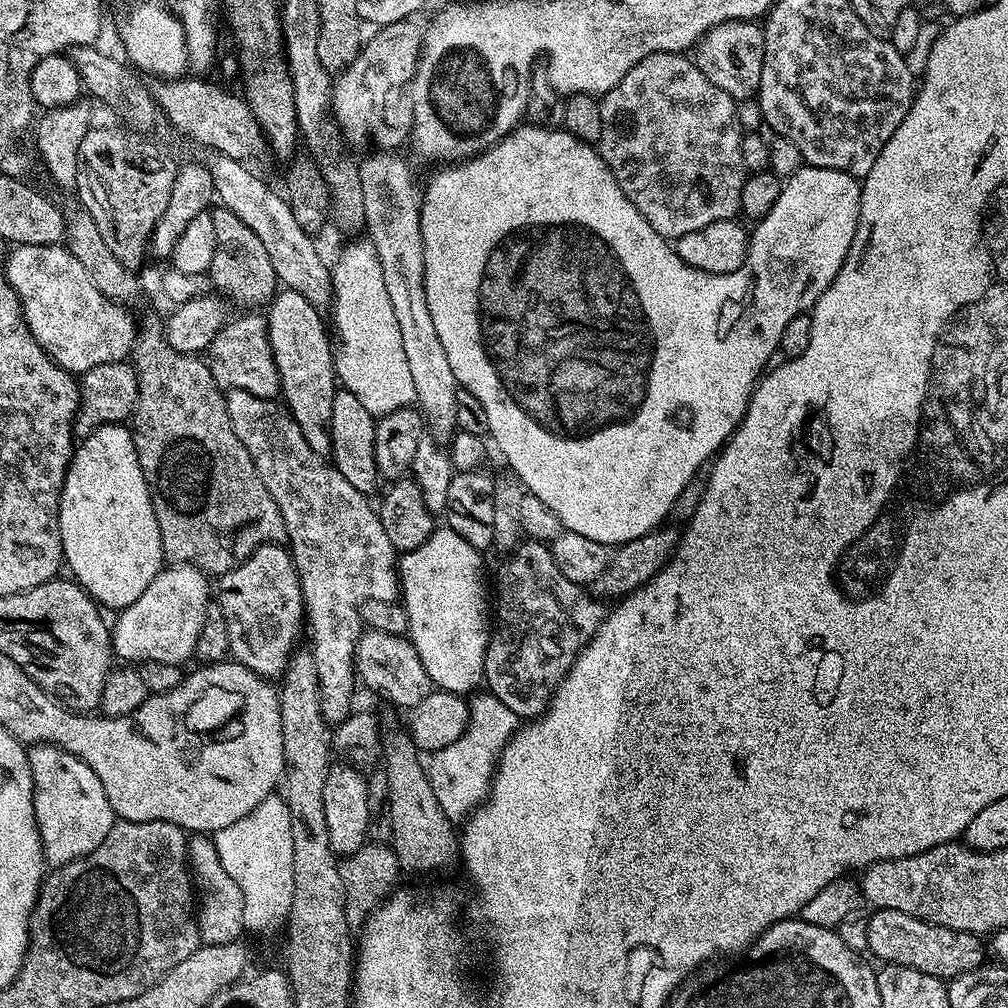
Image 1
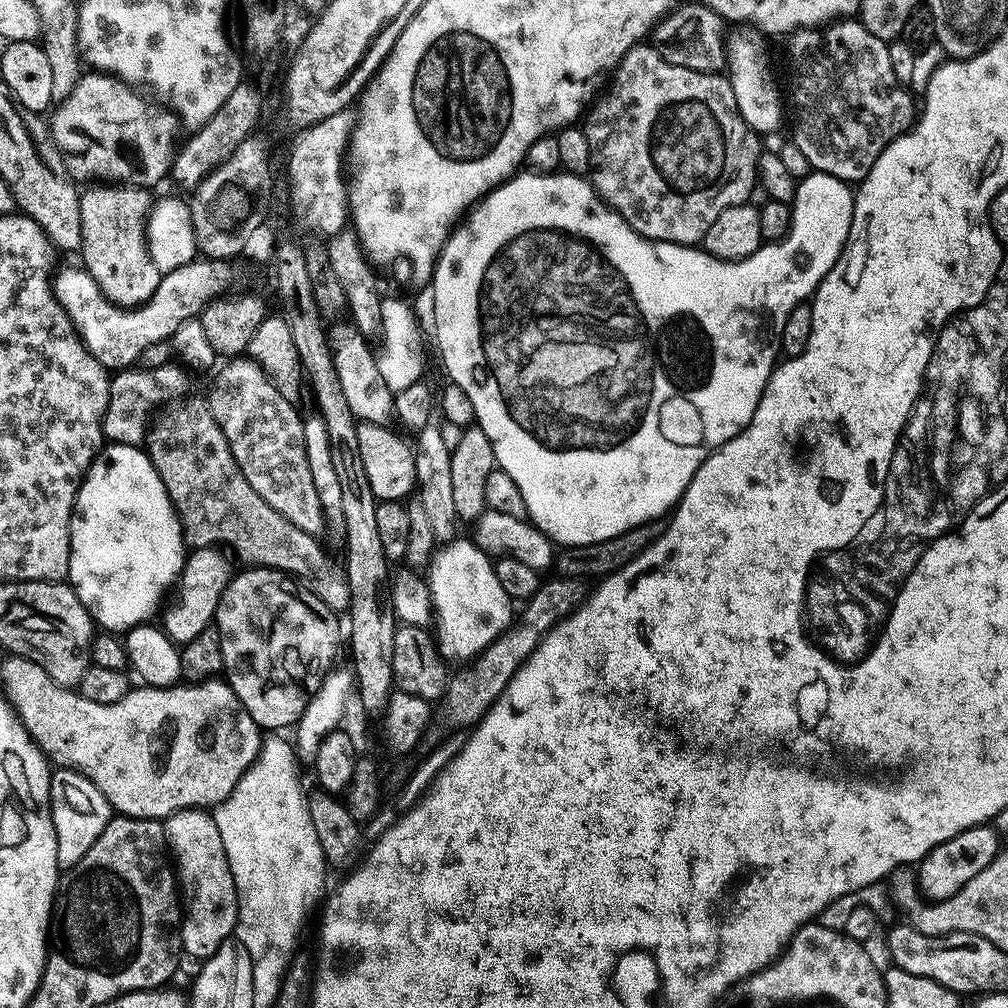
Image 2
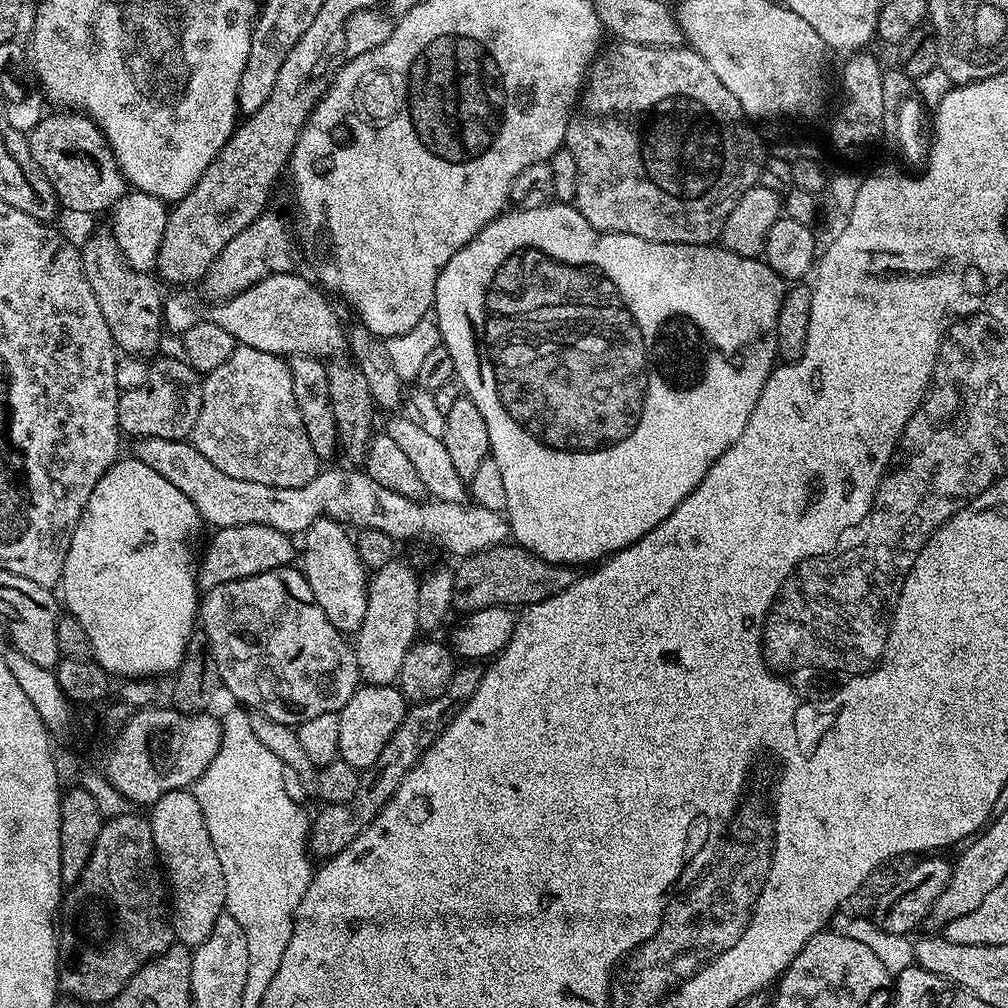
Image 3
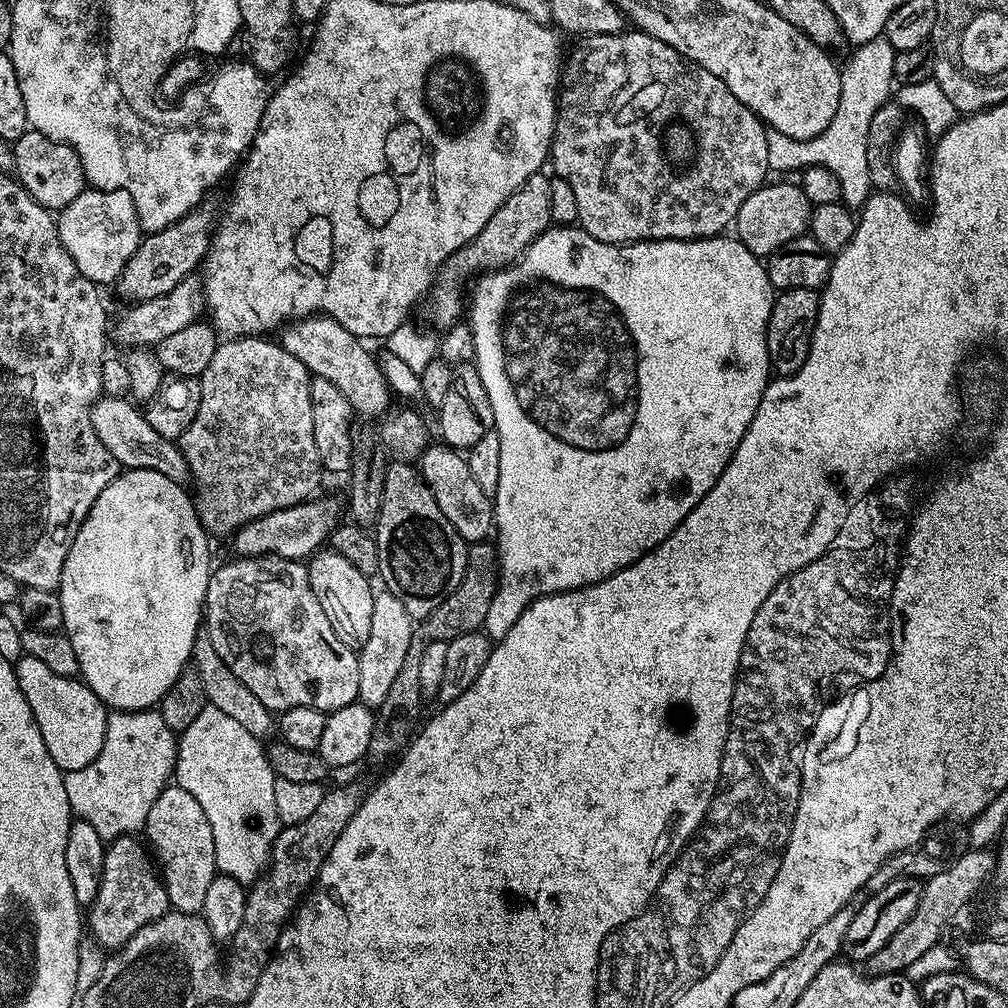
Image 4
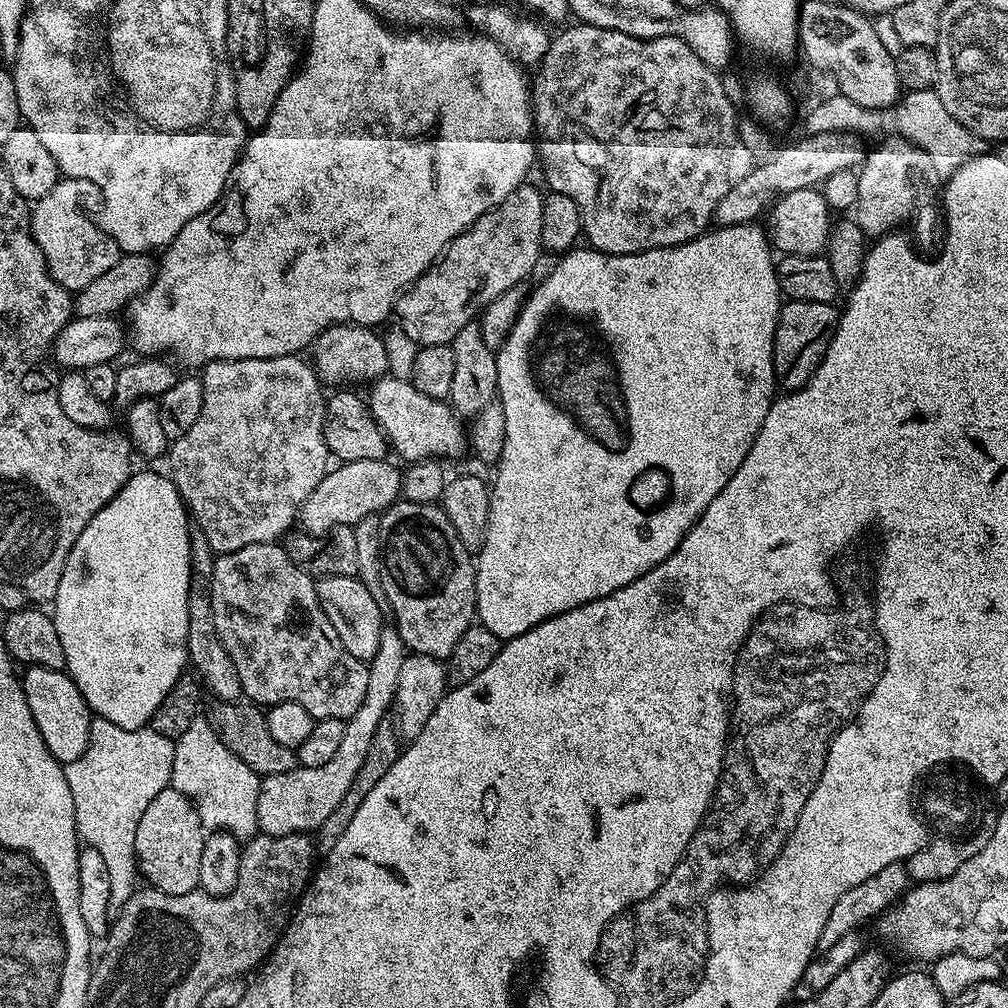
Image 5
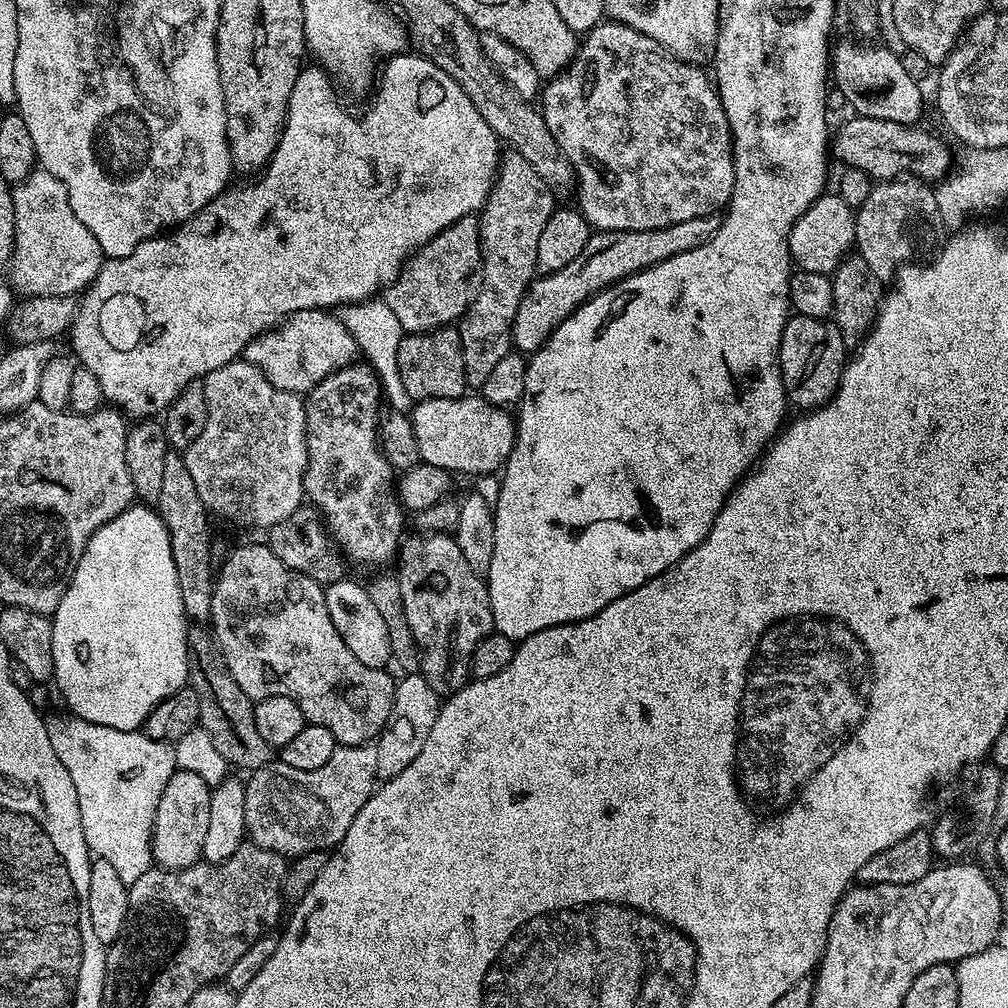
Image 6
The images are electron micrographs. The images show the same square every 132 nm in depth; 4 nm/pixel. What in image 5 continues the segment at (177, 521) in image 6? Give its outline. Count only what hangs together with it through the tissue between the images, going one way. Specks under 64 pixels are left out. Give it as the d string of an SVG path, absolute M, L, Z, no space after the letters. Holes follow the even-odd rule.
M199 530L192 532L192 549L190 550L192 573L190 574L190 590L188 591L188 621L186 622L186 646L188 647L188 664L194 669L195 675L202 681L203 687L216 695L217 701L239 701L244 696L242 682L238 678L238 669L230 662L230 654L226 654L226 646L222 646L222 638L218 638L218 626L214 626L214 606L212 605L212 575L216 565L216 556L210 542Z

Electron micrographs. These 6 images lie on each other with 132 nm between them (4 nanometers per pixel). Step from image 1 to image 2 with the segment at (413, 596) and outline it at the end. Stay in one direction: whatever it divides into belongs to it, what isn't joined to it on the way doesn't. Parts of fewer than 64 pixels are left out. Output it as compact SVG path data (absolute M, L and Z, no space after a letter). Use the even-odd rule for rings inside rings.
M460 538L442 548L437 547L429 559L427 572L426 583L432 600L434 639L440 655L445 661L453 662L452 660L456 660L460 664L474 660L482 649L492 644L514 622L514 608L512 612L514 602L502 588L489 553L481 550L475 541Z

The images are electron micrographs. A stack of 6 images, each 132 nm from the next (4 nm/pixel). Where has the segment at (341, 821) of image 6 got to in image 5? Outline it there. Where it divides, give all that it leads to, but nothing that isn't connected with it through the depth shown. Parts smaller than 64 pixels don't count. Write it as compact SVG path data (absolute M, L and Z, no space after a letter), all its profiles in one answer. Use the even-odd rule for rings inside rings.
M386 626L382 630L382 638L378 642L378 654L374 654L374 658L367 661L366 664L368 681L366 682L364 701L362 706L358 706L358 710L345 723L342 742L335 752L334 758L330 758L330 762L326 762L326 766L318 766L317 768L298 766L286 774L274 774L261 779L258 790L258 822L260 823L259 831L263 835L285 836L295 832L315 833L322 826L322 822L326 822L326 818L330 818L330 813L338 807L338 802L342 802L342 798L346 798L346 790L350 790L350 782L354 782L358 770L362 770L362 762L366 762L366 750L370 750L370 742L374 739L378 724L393 711L396 691L398 690L398 674L402 670L405 655L406 649L399 632L396 631L395 627Z

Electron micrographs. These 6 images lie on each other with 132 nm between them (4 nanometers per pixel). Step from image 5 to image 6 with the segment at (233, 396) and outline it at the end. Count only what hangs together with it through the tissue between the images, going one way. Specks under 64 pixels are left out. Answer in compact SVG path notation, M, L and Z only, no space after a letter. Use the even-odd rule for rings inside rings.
M243 358L234 359L226 366L218 366L218 370L214 370L204 377L202 383L206 394L206 410L208 411L206 426L202 426L202 434L198 434L198 438L194 438L194 442L190 442L190 446L183 449L182 452L186 470L190 470L190 478L193 479L194 486L198 489L198 498L202 498L204 507L213 517L221 516L222 519L229 520L230 523L237 524L240 528L270 529L278 522L282 522L282 518L294 514L294 510L298 510L306 500L304 475L308 465L308 447L306 446L305 401L297 393L278 390L278 386L274 386L266 378L266 374L262 374L262 370L258 370L258 366L254 366Z

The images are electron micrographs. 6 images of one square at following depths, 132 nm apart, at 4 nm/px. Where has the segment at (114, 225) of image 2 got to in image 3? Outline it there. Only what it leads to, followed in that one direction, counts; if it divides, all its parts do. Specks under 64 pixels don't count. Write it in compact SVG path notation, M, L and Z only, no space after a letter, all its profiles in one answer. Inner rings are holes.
M108 230L94 233L82 244L80 260L84 264L90 290L94 290L94 298L98 298L102 318L106 318L106 326L110 326L117 349L129 356L147 357L147 352L154 351L160 344L164 322L165 297L160 296L161 285L157 277L131 268Z

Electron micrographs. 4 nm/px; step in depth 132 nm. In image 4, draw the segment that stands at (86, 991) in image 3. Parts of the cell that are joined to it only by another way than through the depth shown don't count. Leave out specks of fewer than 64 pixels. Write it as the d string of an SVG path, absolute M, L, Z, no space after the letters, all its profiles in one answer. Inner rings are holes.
M135 835L120 836L111 841L104 850L102 878L98 886L98 894L92 904L86 908L86 928L94 939L105 950L123 948L124 944L142 926L165 916L170 910L168 895L164 889L164 881L143 843L136 841Z

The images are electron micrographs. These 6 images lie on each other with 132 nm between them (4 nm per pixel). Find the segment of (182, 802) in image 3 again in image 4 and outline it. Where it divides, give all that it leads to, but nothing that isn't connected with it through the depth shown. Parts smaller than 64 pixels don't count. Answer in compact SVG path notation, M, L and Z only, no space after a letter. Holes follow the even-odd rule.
M179 786L164 788L154 806L150 806L150 818L146 818L142 832L148 835L146 844L158 865L169 905L177 912L203 913L206 889L218 873L214 834L202 806Z

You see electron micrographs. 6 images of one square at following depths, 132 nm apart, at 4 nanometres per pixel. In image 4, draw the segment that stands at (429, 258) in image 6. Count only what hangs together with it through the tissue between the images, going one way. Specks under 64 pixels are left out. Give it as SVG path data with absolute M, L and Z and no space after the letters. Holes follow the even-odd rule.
M539 171L498 210L494 210L494 218L482 226L482 230L466 246L462 246L446 262L436 274L436 282L430 289L430 301L432 300L432 320L440 327L440 330L453 328L461 319L460 315L466 312L466 288L464 292L464 283L468 279L471 281L477 274L483 274L489 270L499 270L506 264L511 264L513 260L518 259L522 253L534 242L534 238L541 236L544 231L552 224L552 215L550 214L550 186L552 180L544 177L545 173Z

